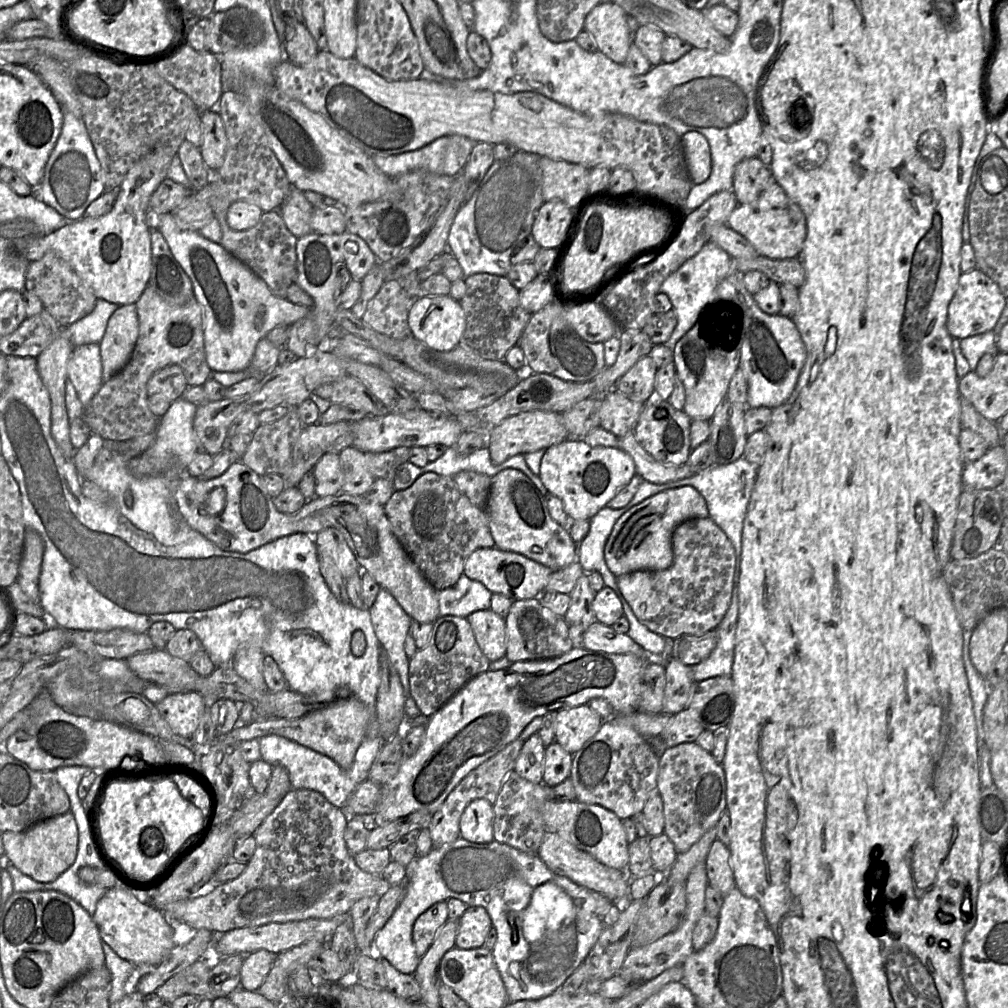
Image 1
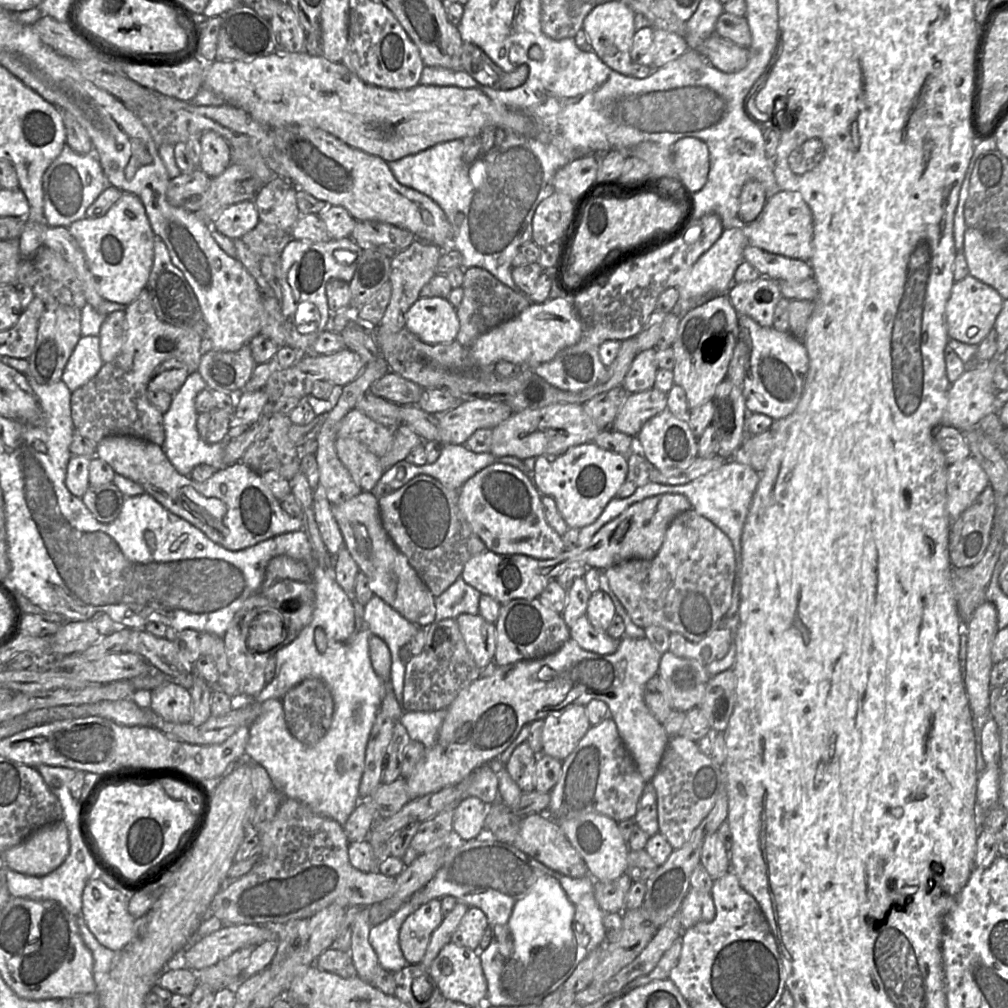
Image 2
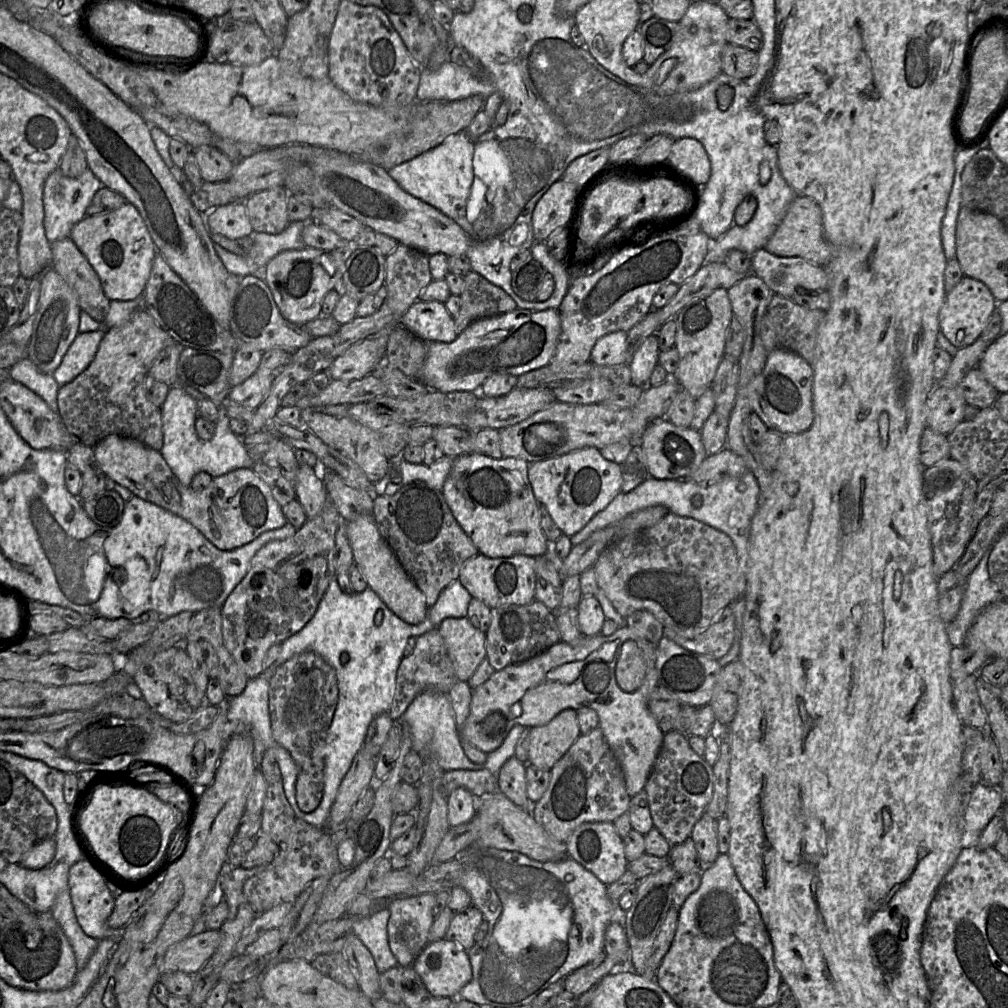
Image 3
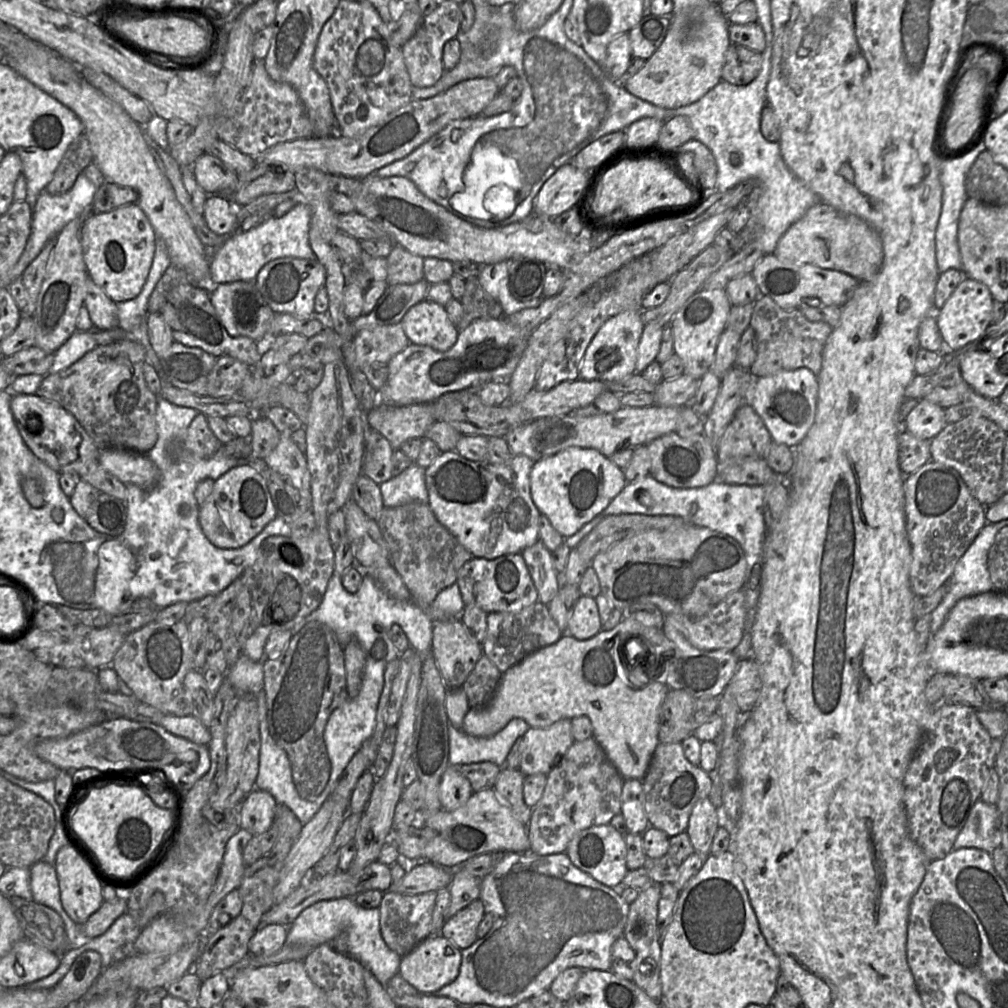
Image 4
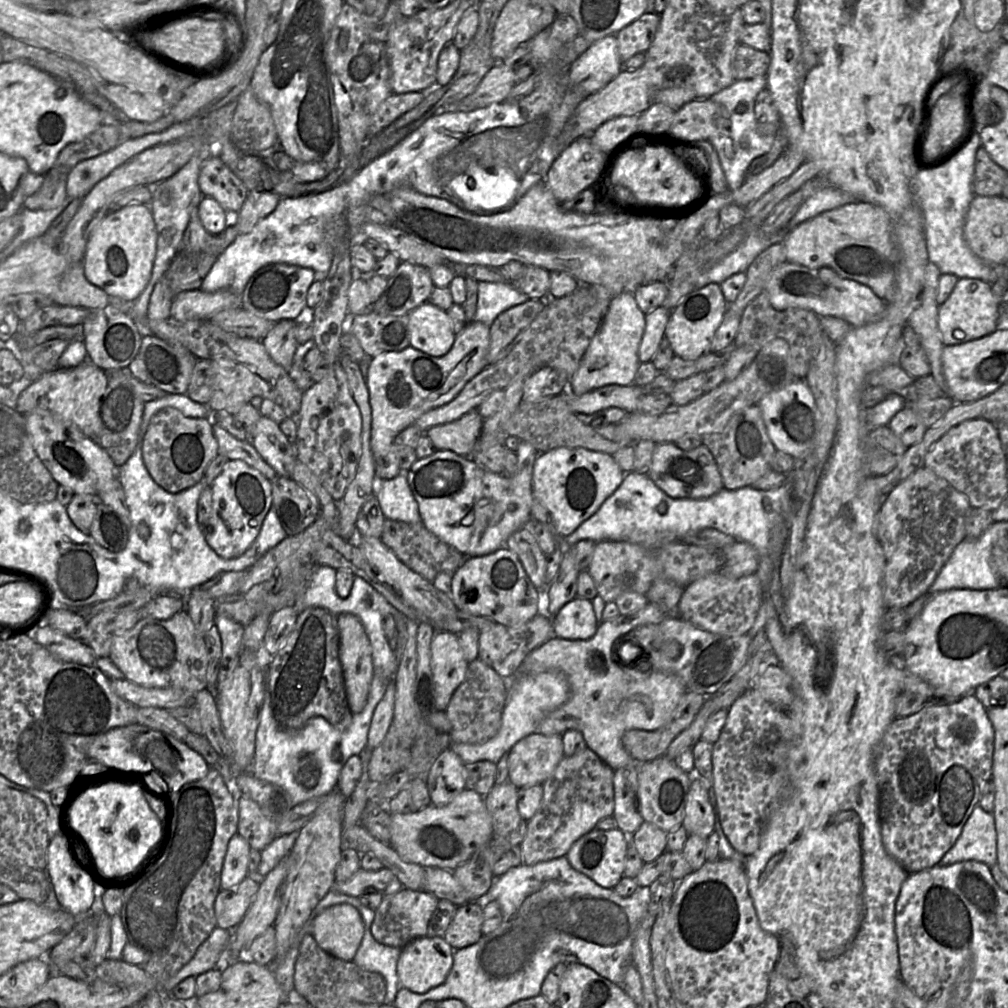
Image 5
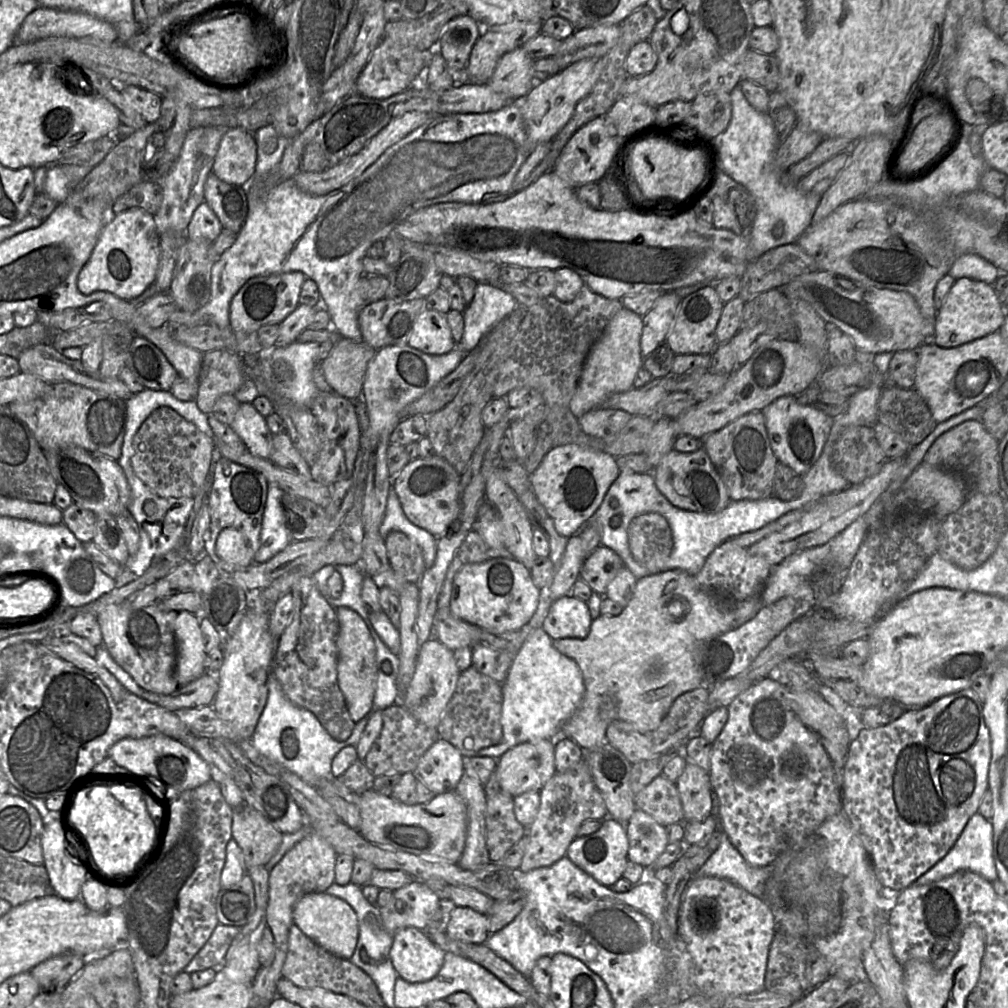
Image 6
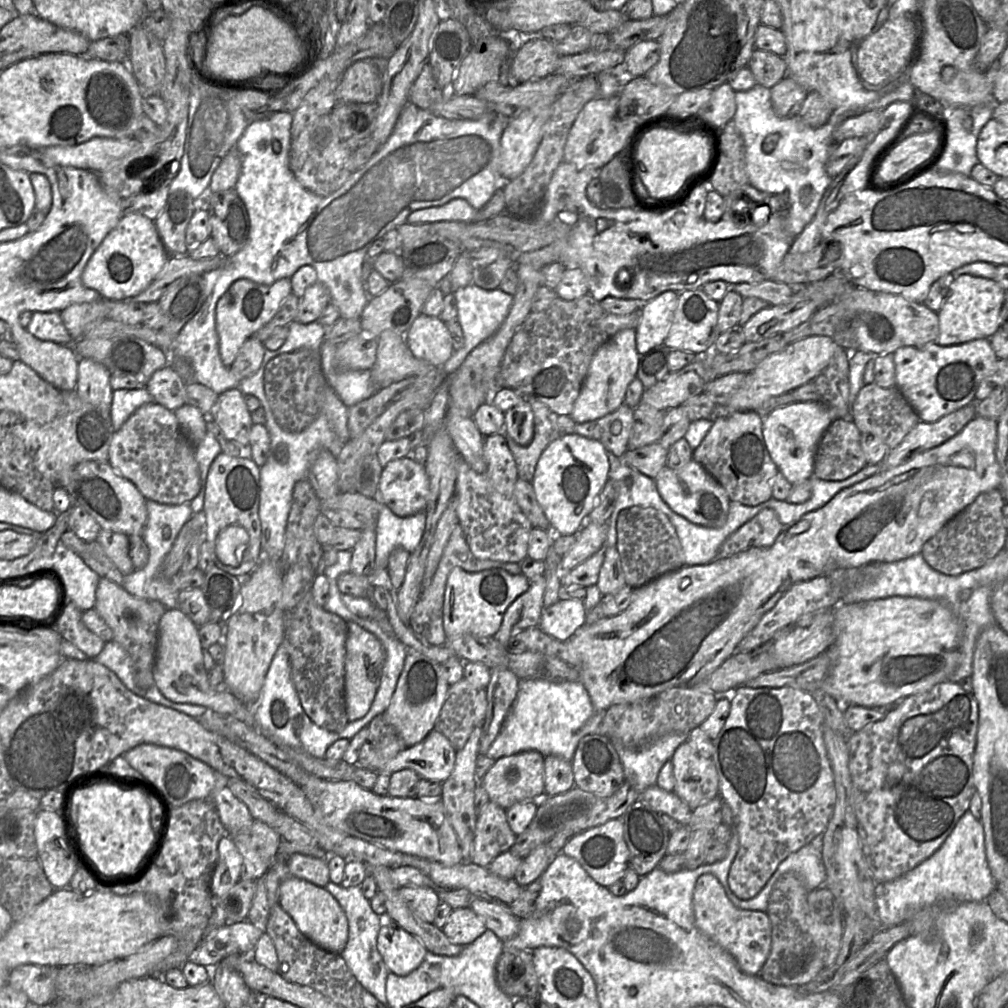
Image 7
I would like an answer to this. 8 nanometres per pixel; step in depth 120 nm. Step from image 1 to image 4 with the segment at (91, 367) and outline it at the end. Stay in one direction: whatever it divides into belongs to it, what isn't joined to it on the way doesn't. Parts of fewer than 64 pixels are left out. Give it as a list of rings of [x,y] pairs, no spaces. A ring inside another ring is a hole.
[[[75,331],[73,335],[54,353],[54,361],[48,374],[58,373],[80,360],[92,351],[97,343],[87,331]]]

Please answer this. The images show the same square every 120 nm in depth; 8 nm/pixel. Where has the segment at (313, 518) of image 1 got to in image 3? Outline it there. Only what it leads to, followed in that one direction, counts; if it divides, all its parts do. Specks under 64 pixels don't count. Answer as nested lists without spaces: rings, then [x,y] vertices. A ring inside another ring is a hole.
[[[109,435],[94,446],[94,455],[108,479],[127,488],[135,496],[185,519],[220,550],[235,550],[262,533],[281,528],[288,522],[270,488],[252,468],[233,470],[213,478],[204,490],[194,491],[190,486],[181,484],[160,450],[154,450],[133,438]],[[361,515],[351,522],[345,522],[345,528],[353,552],[354,565],[359,568],[368,586],[403,621],[409,624],[423,622],[428,617],[429,610],[426,597],[381,536],[373,516]]]

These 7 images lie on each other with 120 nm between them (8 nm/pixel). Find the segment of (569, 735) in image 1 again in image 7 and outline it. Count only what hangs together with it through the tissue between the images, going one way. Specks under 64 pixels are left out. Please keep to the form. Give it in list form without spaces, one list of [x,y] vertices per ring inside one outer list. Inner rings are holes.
[[[526,751],[495,761],[479,783],[487,791],[490,802],[504,809],[509,809],[516,803],[535,800],[539,801],[545,795],[545,756],[538,751]]]

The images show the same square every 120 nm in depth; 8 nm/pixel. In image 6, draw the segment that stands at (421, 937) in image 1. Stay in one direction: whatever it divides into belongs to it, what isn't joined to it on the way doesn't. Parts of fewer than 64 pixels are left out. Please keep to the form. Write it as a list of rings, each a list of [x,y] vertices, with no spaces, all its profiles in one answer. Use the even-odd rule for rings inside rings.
[[[413,880],[393,891],[390,902],[379,908],[384,928],[389,934],[406,927],[427,928],[440,899],[424,882]]]

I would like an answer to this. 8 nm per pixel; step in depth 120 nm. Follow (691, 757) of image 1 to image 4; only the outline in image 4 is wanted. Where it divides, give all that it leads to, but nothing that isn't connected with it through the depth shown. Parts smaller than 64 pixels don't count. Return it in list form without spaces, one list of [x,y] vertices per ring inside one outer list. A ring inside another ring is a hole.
[[[659,743],[651,758],[649,768],[642,780],[645,798],[645,812],[650,826],[663,831],[669,838],[686,832],[689,817],[695,804],[709,797],[712,788],[712,777],[699,765],[691,764],[685,757],[681,743]]]

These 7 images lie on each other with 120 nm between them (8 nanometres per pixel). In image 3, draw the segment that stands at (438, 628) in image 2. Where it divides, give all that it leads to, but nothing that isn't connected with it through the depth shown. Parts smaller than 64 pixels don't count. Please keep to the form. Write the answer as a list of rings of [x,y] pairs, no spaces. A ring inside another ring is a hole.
[[[435,627],[418,637],[412,654],[401,660],[397,670],[395,694],[387,713],[393,721],[401,719],[408,706],[420,693],[433,690],[448,694],[458,682],[459,680],[448,656],[444,640],[438,628]]]

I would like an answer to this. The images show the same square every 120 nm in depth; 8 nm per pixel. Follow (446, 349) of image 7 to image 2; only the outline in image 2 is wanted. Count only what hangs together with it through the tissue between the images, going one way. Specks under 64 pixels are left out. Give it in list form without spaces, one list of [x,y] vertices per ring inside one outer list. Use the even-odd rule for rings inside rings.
[[[419,298],[406,314],[406,328],[423,342],[449,344],[459,331],[456,308],[447,298]]]

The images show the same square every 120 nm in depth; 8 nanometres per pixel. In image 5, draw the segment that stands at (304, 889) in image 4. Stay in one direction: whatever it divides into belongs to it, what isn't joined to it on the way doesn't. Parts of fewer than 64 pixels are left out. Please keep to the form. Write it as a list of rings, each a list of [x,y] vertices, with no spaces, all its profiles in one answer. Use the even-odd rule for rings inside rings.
[[[386,867],[377,871],[359,869],[348,880],[335,881],[332,889],[342,894],[359,897],[366,892],[383,892],[395,877],[394,873]]]

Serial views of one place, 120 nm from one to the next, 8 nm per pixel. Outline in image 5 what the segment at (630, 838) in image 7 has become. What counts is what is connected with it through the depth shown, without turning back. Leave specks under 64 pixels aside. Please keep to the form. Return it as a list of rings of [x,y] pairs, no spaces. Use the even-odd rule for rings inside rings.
[[[647,821],[629,836],[645,863],[654,861],[667,851],[668,833]]]

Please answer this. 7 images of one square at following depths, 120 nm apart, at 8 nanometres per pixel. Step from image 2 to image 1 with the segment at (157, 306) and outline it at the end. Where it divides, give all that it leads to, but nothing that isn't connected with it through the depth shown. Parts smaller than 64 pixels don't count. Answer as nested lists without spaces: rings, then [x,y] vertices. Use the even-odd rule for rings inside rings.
[[[151,228],[151,274],[149,284],[169,304],[185,306],[195,300],[192,282],[173,256],[157,228]]]

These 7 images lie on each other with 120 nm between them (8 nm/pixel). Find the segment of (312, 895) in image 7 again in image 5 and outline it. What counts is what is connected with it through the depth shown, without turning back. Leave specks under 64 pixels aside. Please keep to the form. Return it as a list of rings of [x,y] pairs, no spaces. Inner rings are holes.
[[[337,904],[311,919],[310,934],[325,952],[352,961],[362,941],[364,924],[355,907]]]

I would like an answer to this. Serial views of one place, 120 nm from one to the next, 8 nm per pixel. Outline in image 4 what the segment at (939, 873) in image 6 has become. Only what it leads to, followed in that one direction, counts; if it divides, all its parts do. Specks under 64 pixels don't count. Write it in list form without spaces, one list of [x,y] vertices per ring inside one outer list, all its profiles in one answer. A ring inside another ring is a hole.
[[[980,798],[973,806],[968,819],[952,845],[952,851],[976,848],[992,853],[998,846],[998,812],[996,805],[987,804]]]

